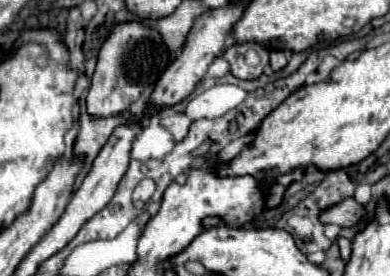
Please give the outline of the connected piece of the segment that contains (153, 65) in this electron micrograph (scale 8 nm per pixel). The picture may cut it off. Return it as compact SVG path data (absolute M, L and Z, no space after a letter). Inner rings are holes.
M138 20L116 24L98 54L96 72L92 76L92 86L86 96L88 114L106 118L118 112L126 112L128 106L140 98L142 90L160 78L168 64L170 52L162 42L158 30L152 30L150 26Z

